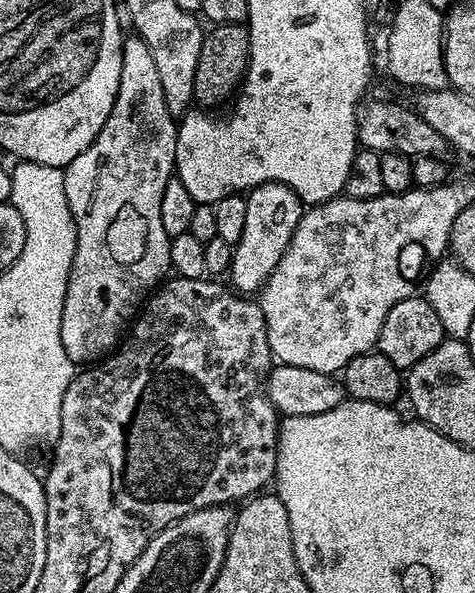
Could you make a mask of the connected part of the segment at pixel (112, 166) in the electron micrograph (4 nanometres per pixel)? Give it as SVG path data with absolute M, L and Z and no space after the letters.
M126 37L121 43L119 92L115 96L111 116L107 116L107 124L103 124L99 136L95 136L87 152L75 156L75 160L64 167L67 204L77 229L77 248L63 302L61 335L63 348L75 364L102 361L122 341L143 303L162 285L171 270L170 237L163 228L162 205L167 180L175 174L177 122L167 108L159 68L155 68L155 56L151 56L141 37L132 37Z

